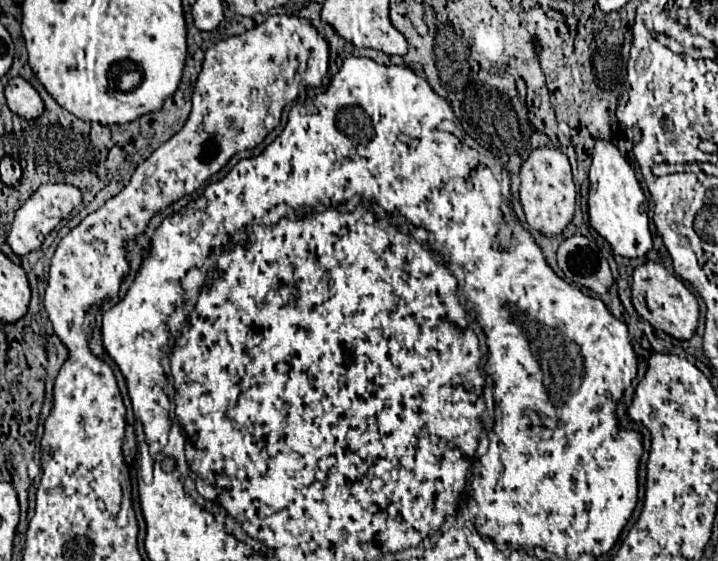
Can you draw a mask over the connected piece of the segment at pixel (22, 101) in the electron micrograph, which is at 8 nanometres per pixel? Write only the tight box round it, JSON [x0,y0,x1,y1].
[5,77,43,119]

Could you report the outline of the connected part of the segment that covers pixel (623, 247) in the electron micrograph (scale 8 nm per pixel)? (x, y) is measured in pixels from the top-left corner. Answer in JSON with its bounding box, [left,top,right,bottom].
[589,139,653,257]

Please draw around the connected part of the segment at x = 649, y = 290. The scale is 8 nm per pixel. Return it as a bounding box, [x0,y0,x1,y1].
[631,261,699,341]

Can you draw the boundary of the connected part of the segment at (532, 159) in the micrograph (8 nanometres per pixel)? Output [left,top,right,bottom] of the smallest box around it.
[519,147,577,237]

